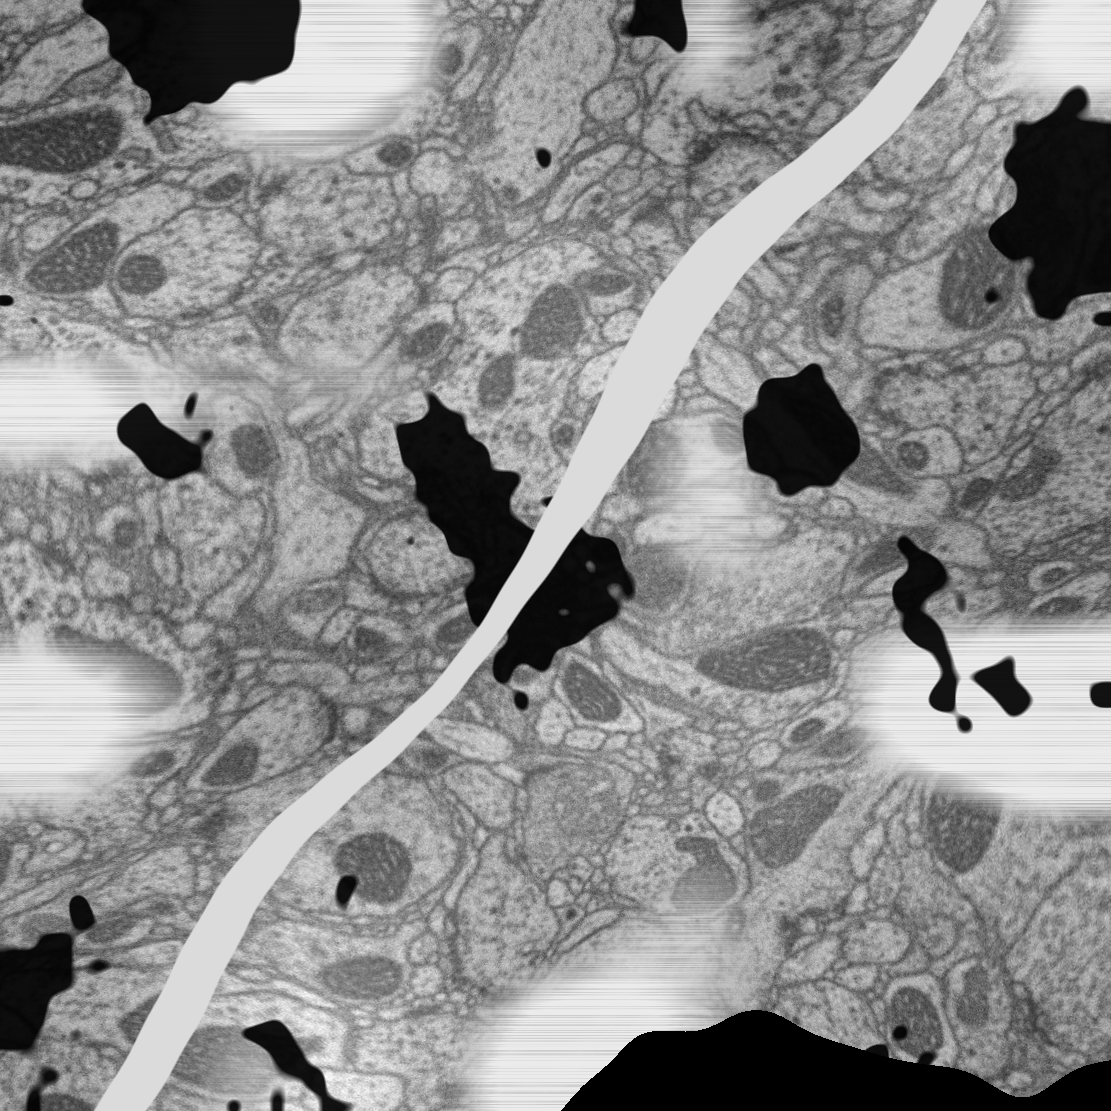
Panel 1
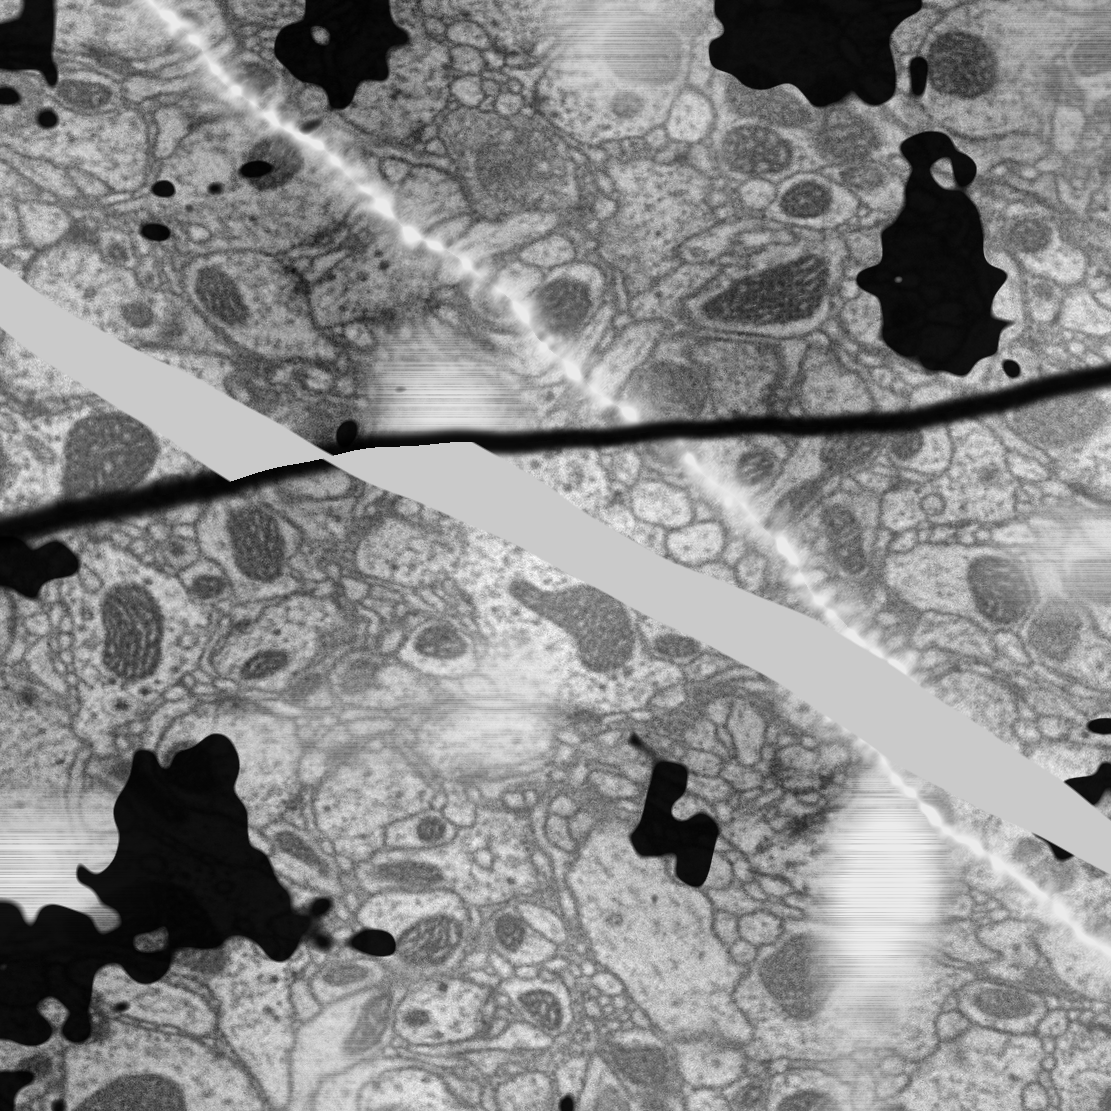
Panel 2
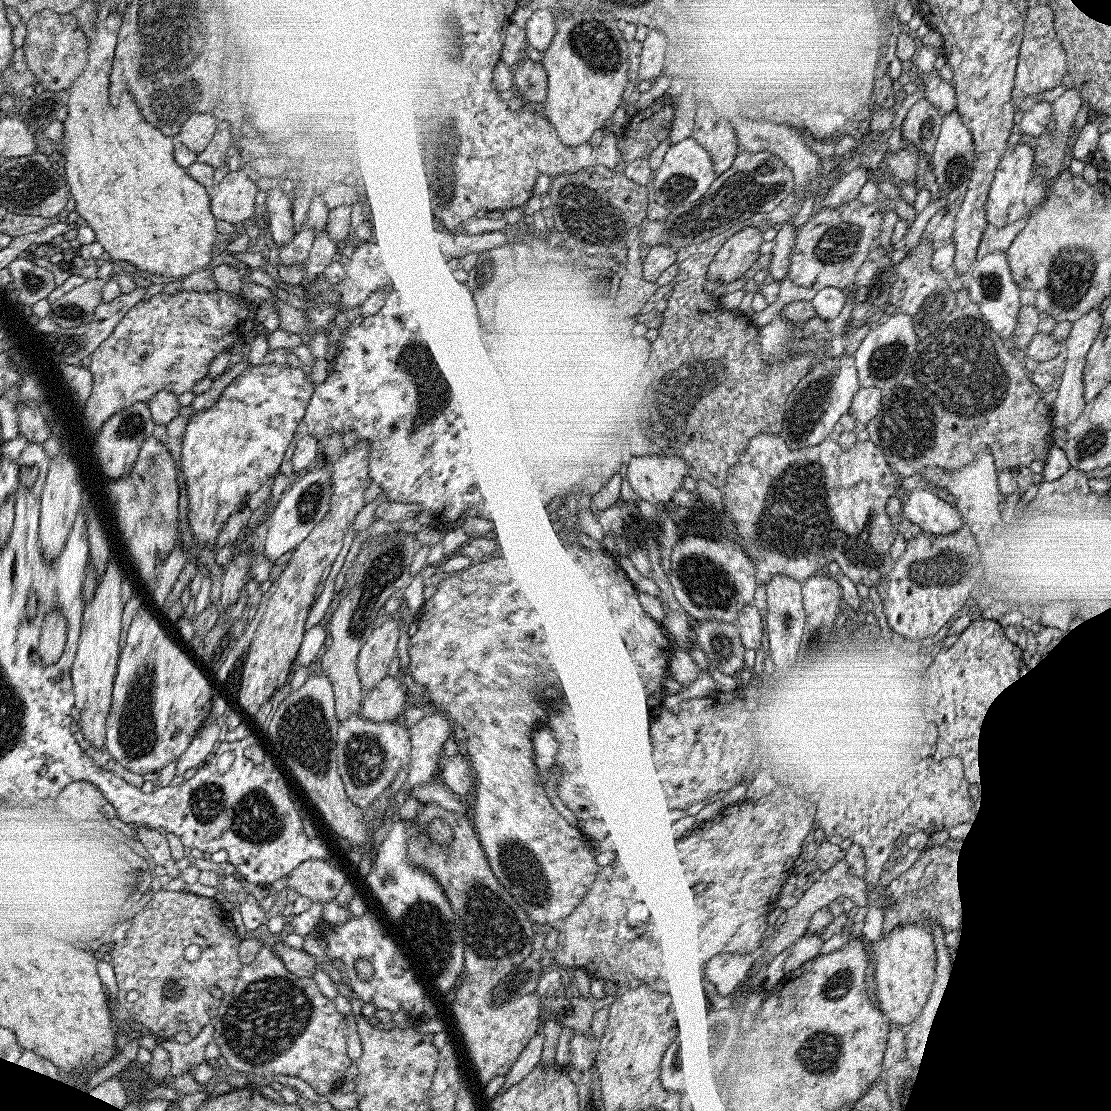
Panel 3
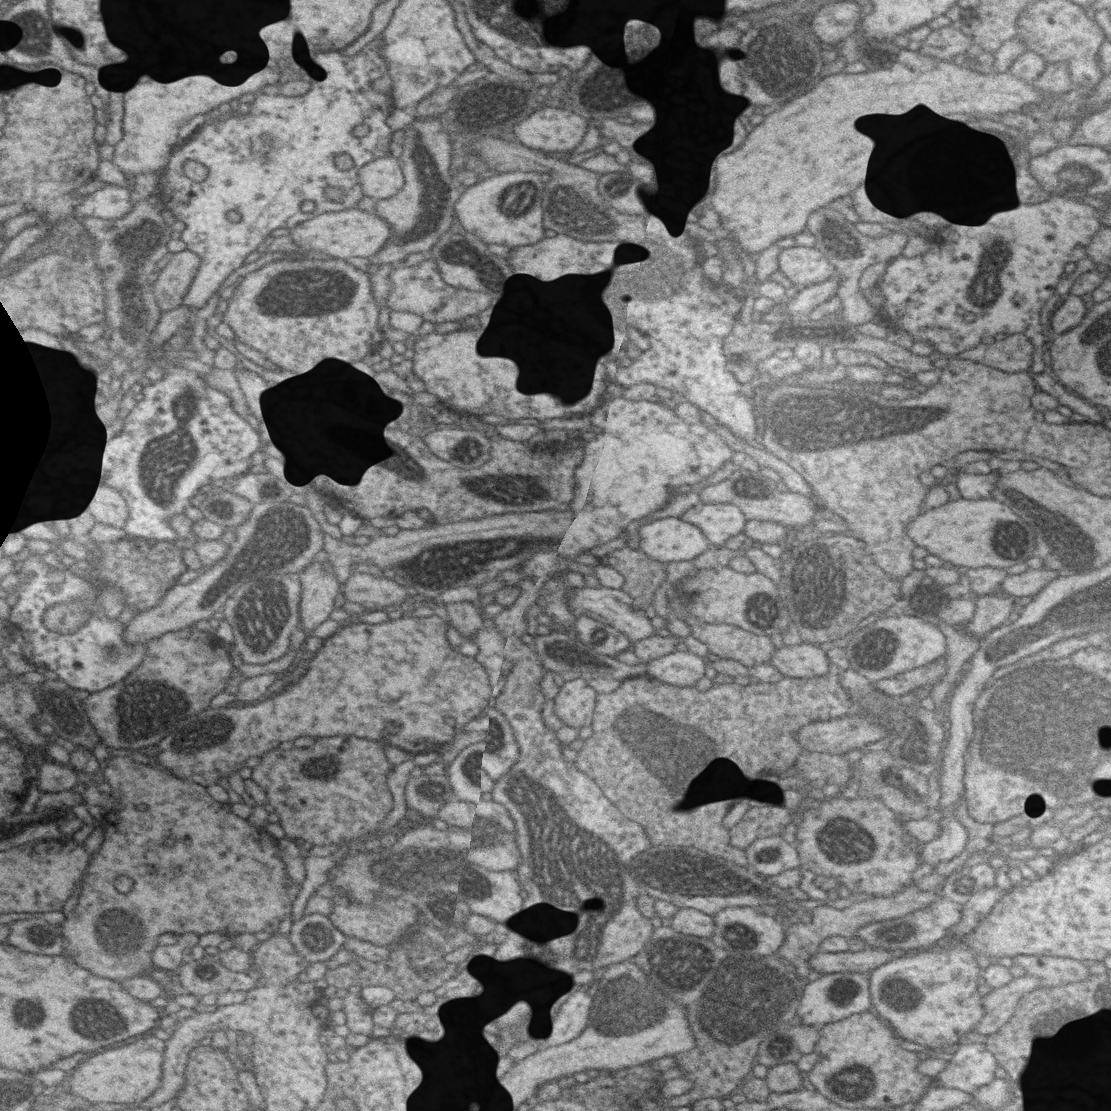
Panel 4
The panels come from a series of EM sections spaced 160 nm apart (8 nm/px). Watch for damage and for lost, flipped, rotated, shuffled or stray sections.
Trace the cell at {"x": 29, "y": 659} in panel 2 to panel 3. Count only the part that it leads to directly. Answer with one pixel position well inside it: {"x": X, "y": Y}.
{"x": 158, "y": 847}

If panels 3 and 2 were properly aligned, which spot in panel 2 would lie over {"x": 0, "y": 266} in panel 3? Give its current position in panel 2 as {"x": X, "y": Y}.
{"x": 551, "y": 1048}

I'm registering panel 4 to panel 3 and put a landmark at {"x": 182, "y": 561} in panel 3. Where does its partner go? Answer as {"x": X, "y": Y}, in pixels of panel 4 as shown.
{"x": 416, "y": 348}

